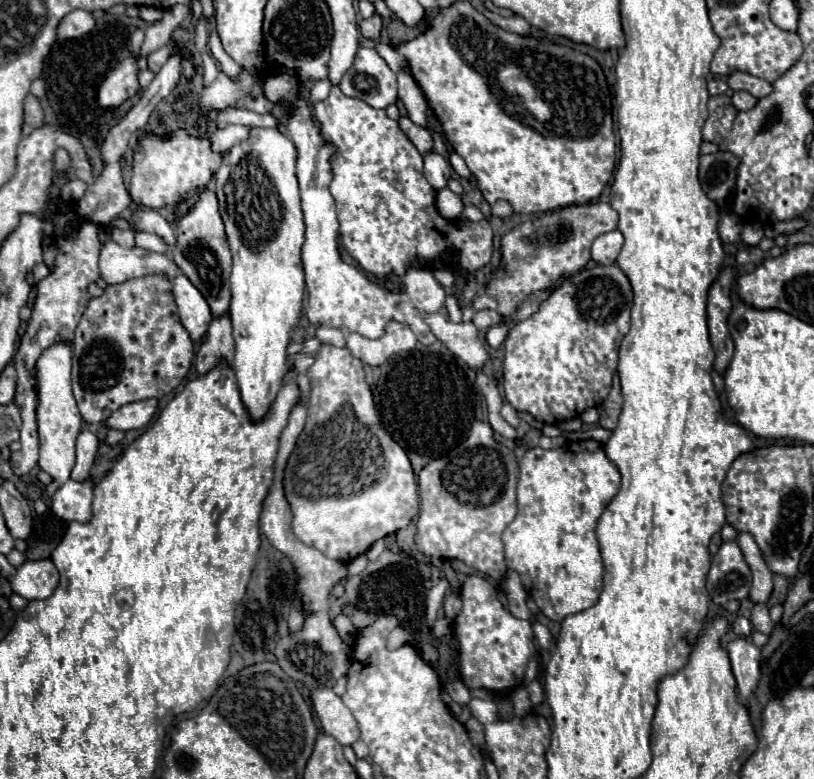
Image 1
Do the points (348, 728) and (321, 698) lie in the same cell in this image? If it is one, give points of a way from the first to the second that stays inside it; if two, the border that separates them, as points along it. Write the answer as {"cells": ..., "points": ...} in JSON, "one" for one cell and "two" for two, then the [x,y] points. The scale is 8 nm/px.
{"cells":"one","points":[[333,728]]}

